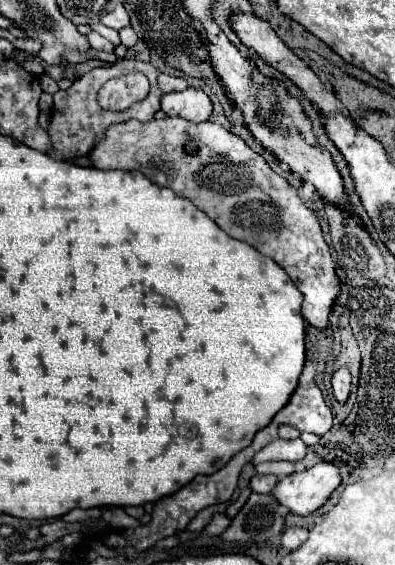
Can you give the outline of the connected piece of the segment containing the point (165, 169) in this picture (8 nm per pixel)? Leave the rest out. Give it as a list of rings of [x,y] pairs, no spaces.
[[[164,117],[142,123],[130,119],[126,123],[110,125],[104,131],[104,137],[88,153],[88,157],[96,169],[126,169],[126,171],[140,169],[156,185],[168,187],[176,195],[190,199],[212,221],[220,219],[220,229],[224,233],[252,245],[262,255],[274,259],[290,275],[294,285],[304,295],[302,317],[308,321],[308,325],[318,329],[324,329],[328,325],[328,315],[340,291],[340,285],[334,273],[334,259],[322,237],[320,223],[316,215],[300,201],[296,189],[288,185],[286,179],[276,175],[268,167],[268,163],[258,153],[254,153],[238,135],[226,131],[222,125],[212,121],[190,123],[180,117]]]

